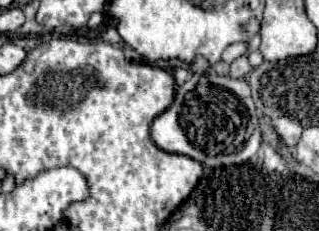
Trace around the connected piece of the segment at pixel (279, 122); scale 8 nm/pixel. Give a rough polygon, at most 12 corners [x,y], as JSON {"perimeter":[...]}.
{"perimeter":[[289,117],[273,121],[273,129],[289,149],[297,145],[301,127]]}

